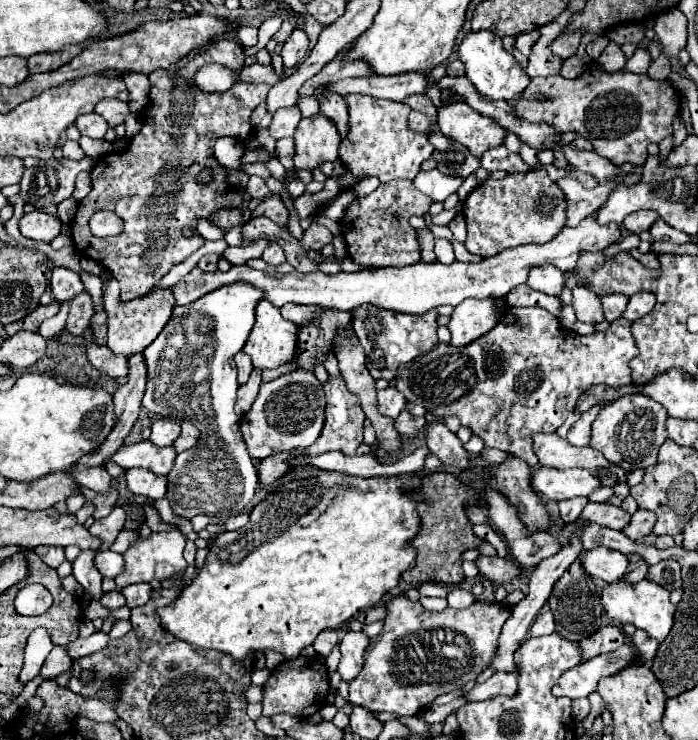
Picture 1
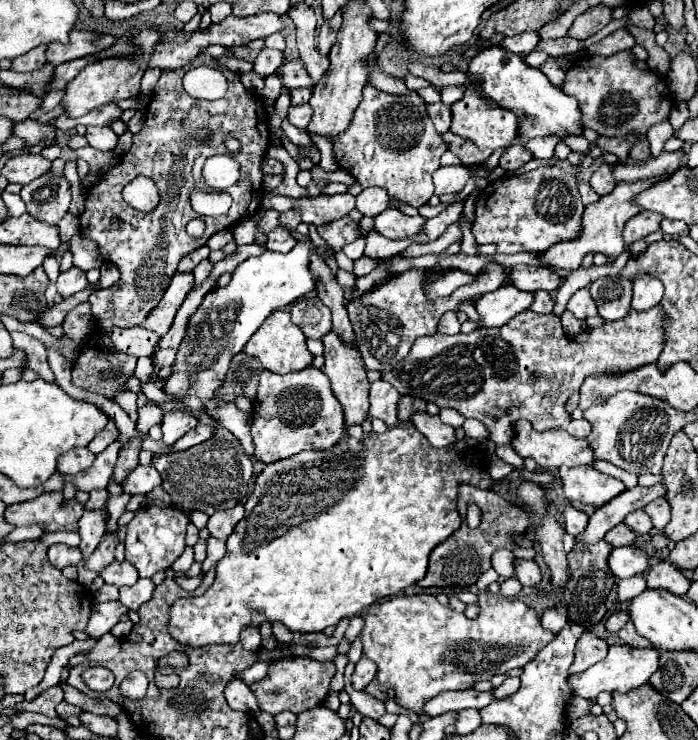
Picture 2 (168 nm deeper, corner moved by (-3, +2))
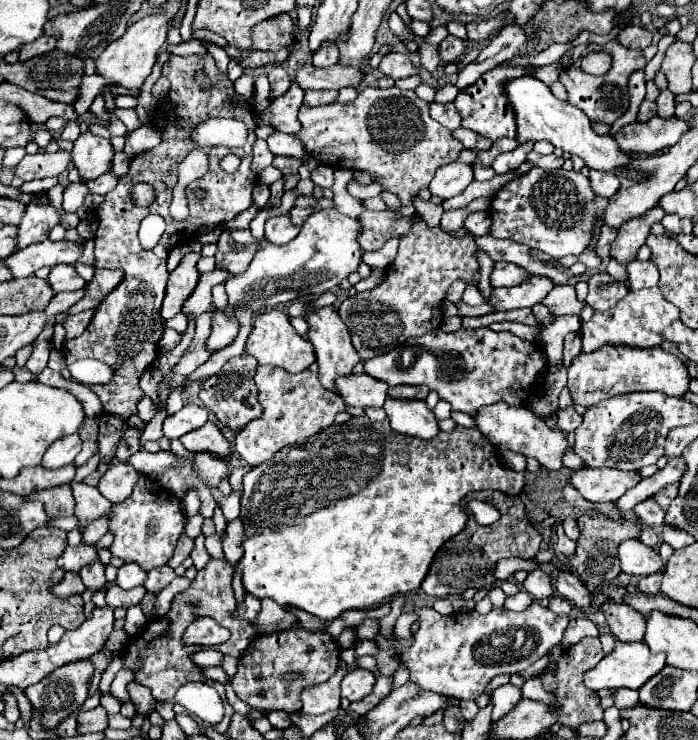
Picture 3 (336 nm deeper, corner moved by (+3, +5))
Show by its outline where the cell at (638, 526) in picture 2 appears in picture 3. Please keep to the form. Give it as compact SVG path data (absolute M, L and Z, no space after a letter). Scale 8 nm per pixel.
M645 499L641 501L637 507L635 507L635 513L639 515L639 519L649 525L649 527L659 527L663 525L663 517L665 517L665 511L651 499Z

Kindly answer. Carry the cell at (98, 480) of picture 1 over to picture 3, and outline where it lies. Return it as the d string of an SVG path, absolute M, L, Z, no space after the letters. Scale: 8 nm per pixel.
M77 433L73 435L65 435L61 439L57 439L43 455L43 461L41 465L45 469L57 469L57 467L63 467L67 463L73 463L75 455L81 451L81 439Z

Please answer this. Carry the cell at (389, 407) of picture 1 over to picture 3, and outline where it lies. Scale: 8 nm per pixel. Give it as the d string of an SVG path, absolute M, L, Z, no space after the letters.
M365 373L337 377L337 393L347 405L353 407L383 407L387 397L387 385Z

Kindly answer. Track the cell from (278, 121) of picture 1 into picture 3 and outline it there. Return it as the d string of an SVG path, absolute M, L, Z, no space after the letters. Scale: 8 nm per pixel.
M305 91L305 103L309 103L311 107L319 107L337 101L337 95L337 91Z

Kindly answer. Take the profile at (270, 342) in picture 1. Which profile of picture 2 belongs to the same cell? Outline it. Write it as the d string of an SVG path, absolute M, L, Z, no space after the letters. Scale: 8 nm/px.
M279 310L279 312L271 312L271 316L259 326L259 330L255 332L255 336L251 336L251 340L245 344L245 352L259 358L265 370L277 372L277 374L287 374L287 372L295 372L295 370L303 370L305 366L309 366L313 362L313 354L307 350L305 344L305 334L289 320L289 312Z

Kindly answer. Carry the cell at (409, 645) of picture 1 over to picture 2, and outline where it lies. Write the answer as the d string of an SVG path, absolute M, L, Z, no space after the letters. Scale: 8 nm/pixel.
M479 592L477 594L479 616L467 618L465 614L453 612L449 606L439 604L431 594L415 594L415 596L395 596L393 600L373 604L365 612L365 626L361 630L363 638L363 654L377 664L377 674L371 684L363 692L373 698L387 702L387 692L395 692L395 702L413 714L419 714L419 708L431 696L437 696L447 690L467 690L473 688L479 680L489 680L495 674L505 674L511 668L523 668L539 648L553 640L553 632L541 628L539 616L533 608L529 608L521 600L509 600L501 594Z

